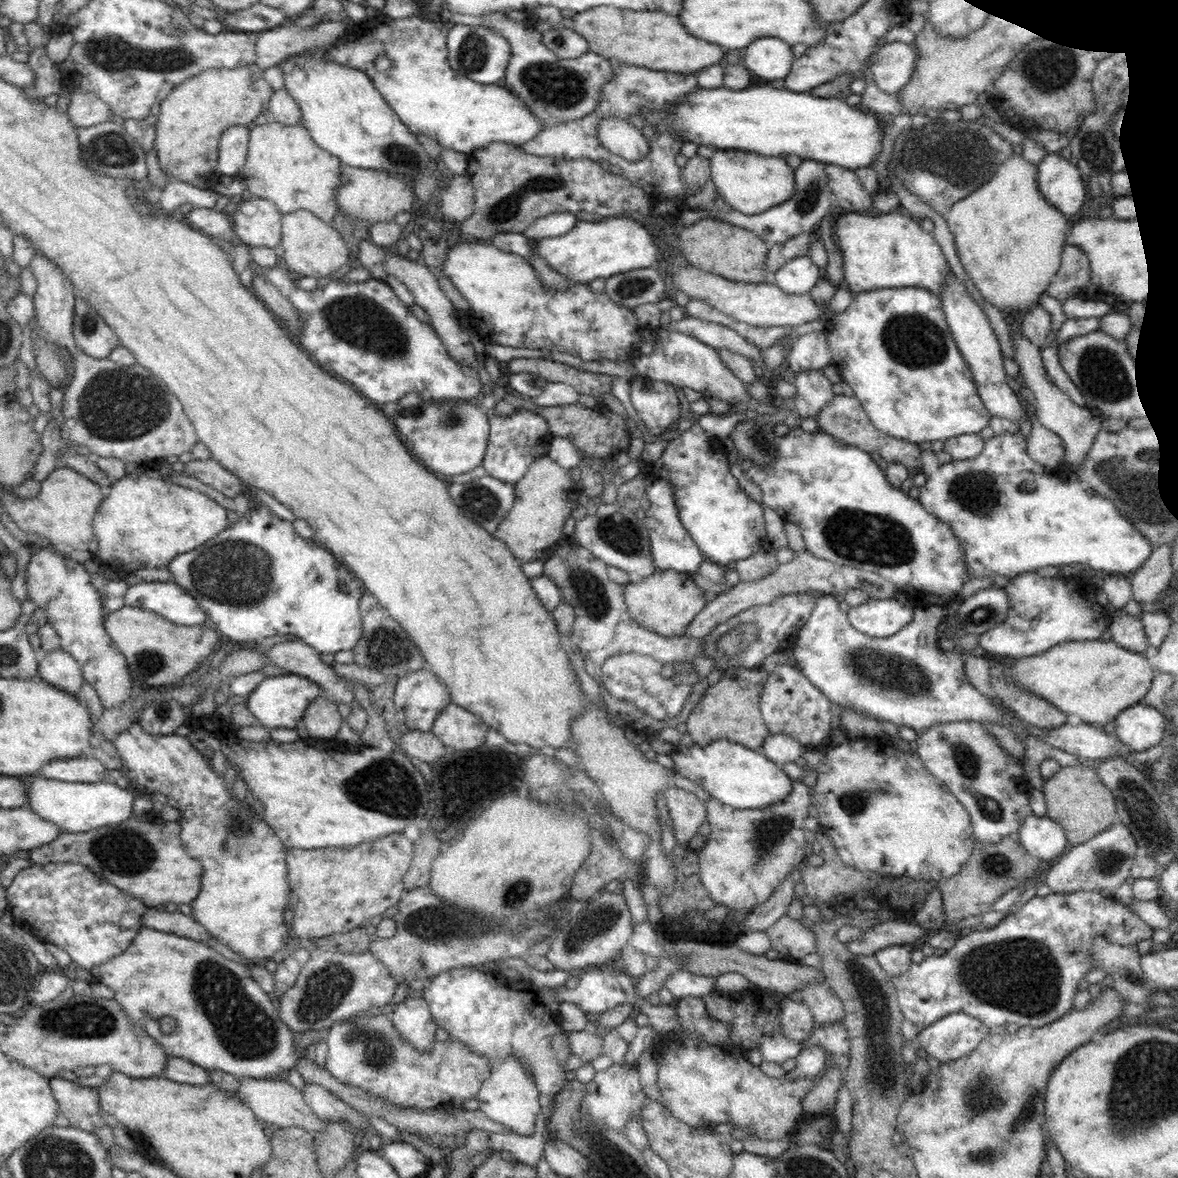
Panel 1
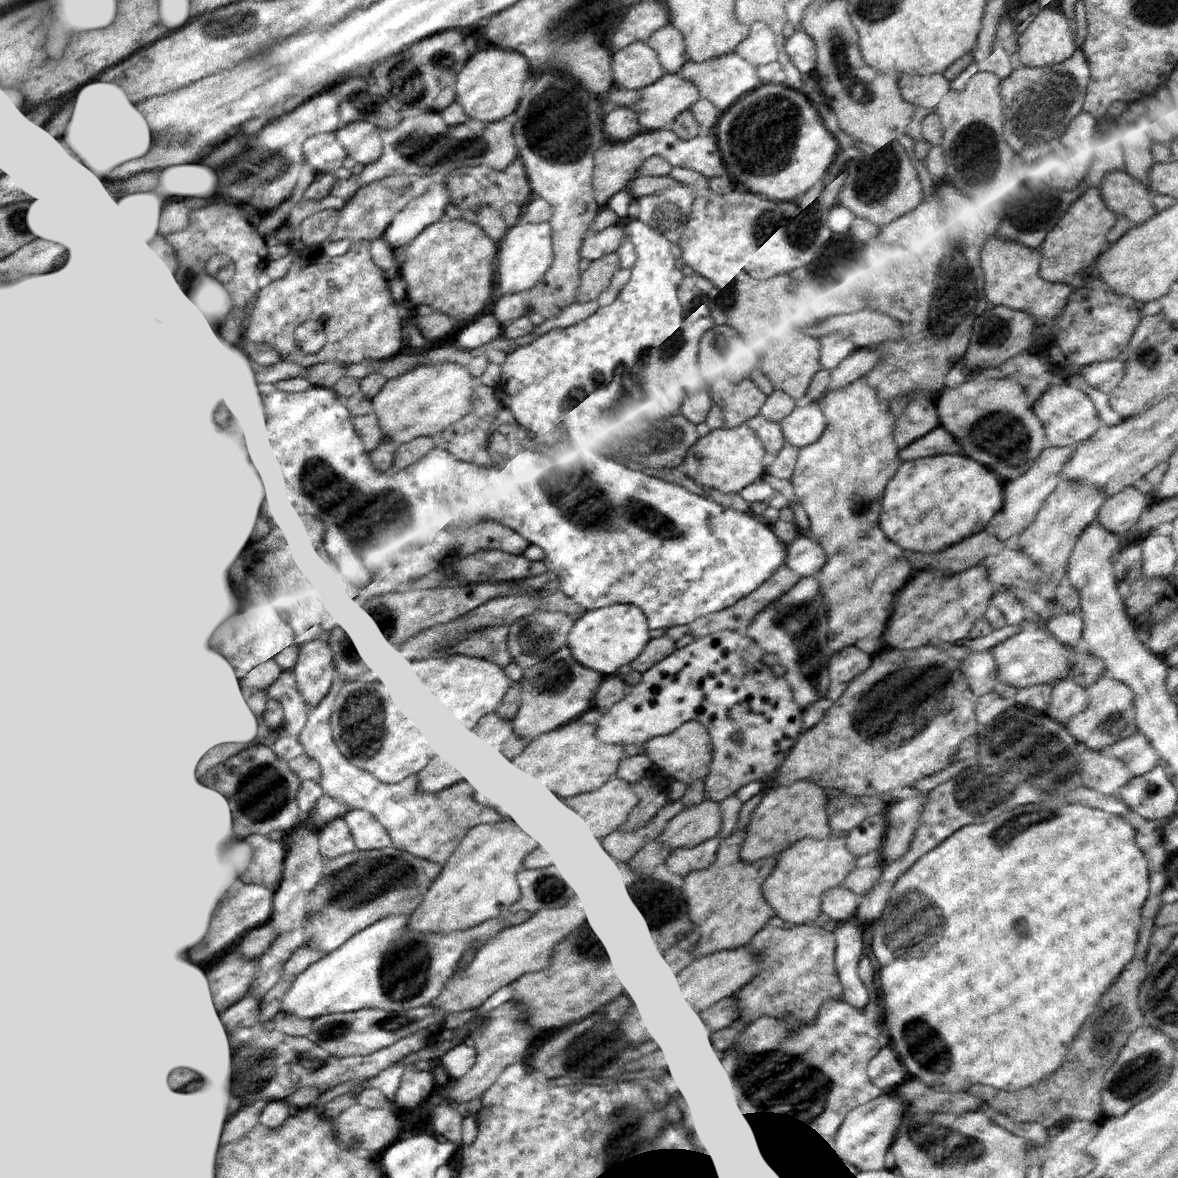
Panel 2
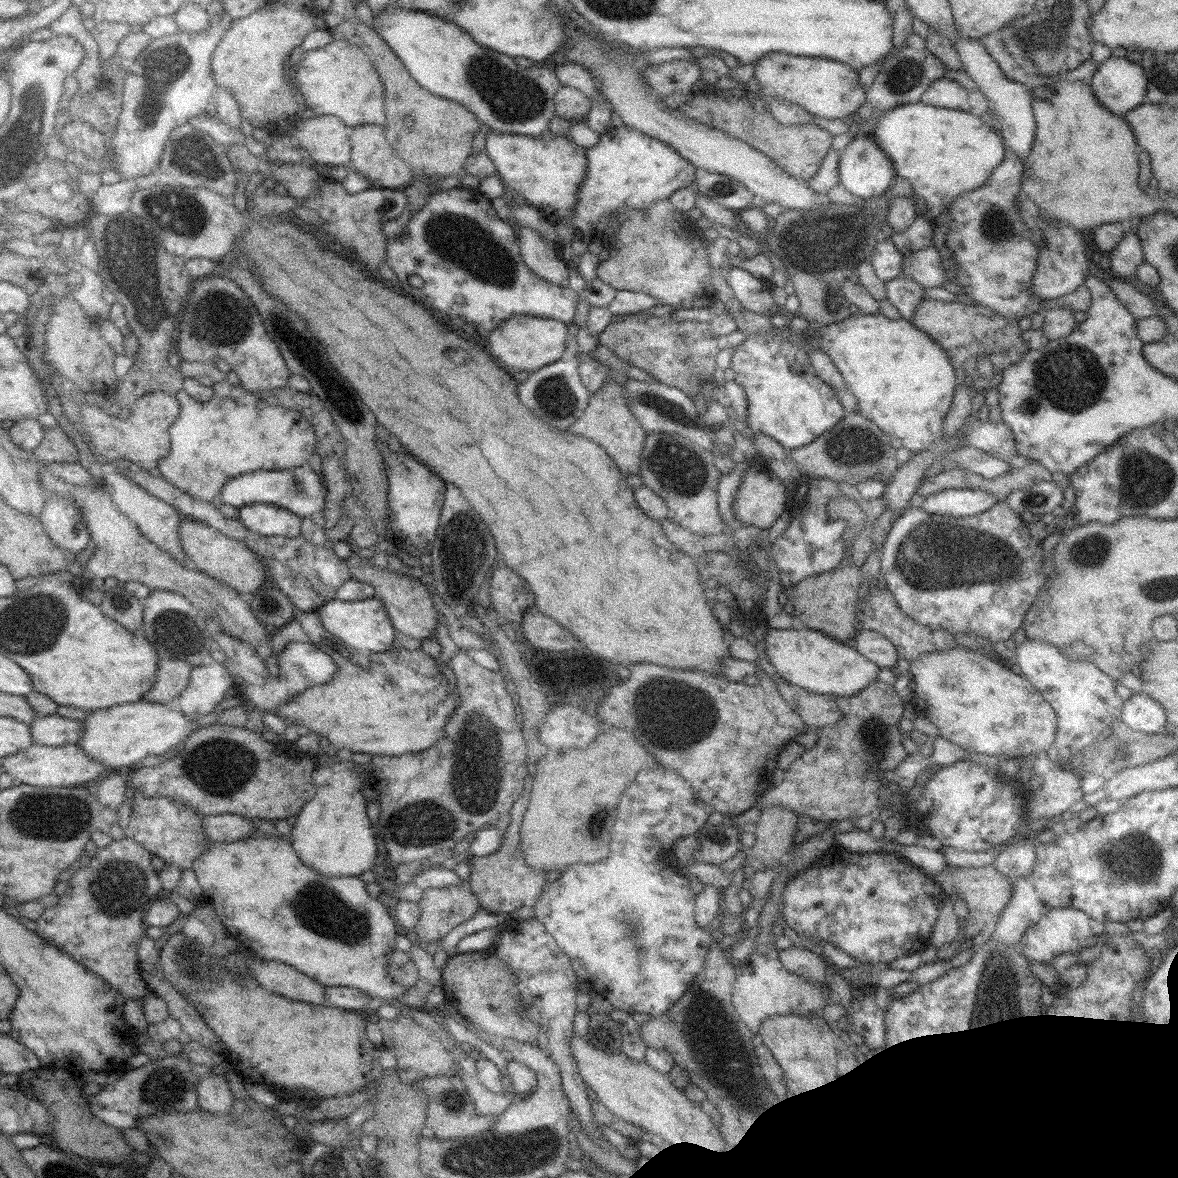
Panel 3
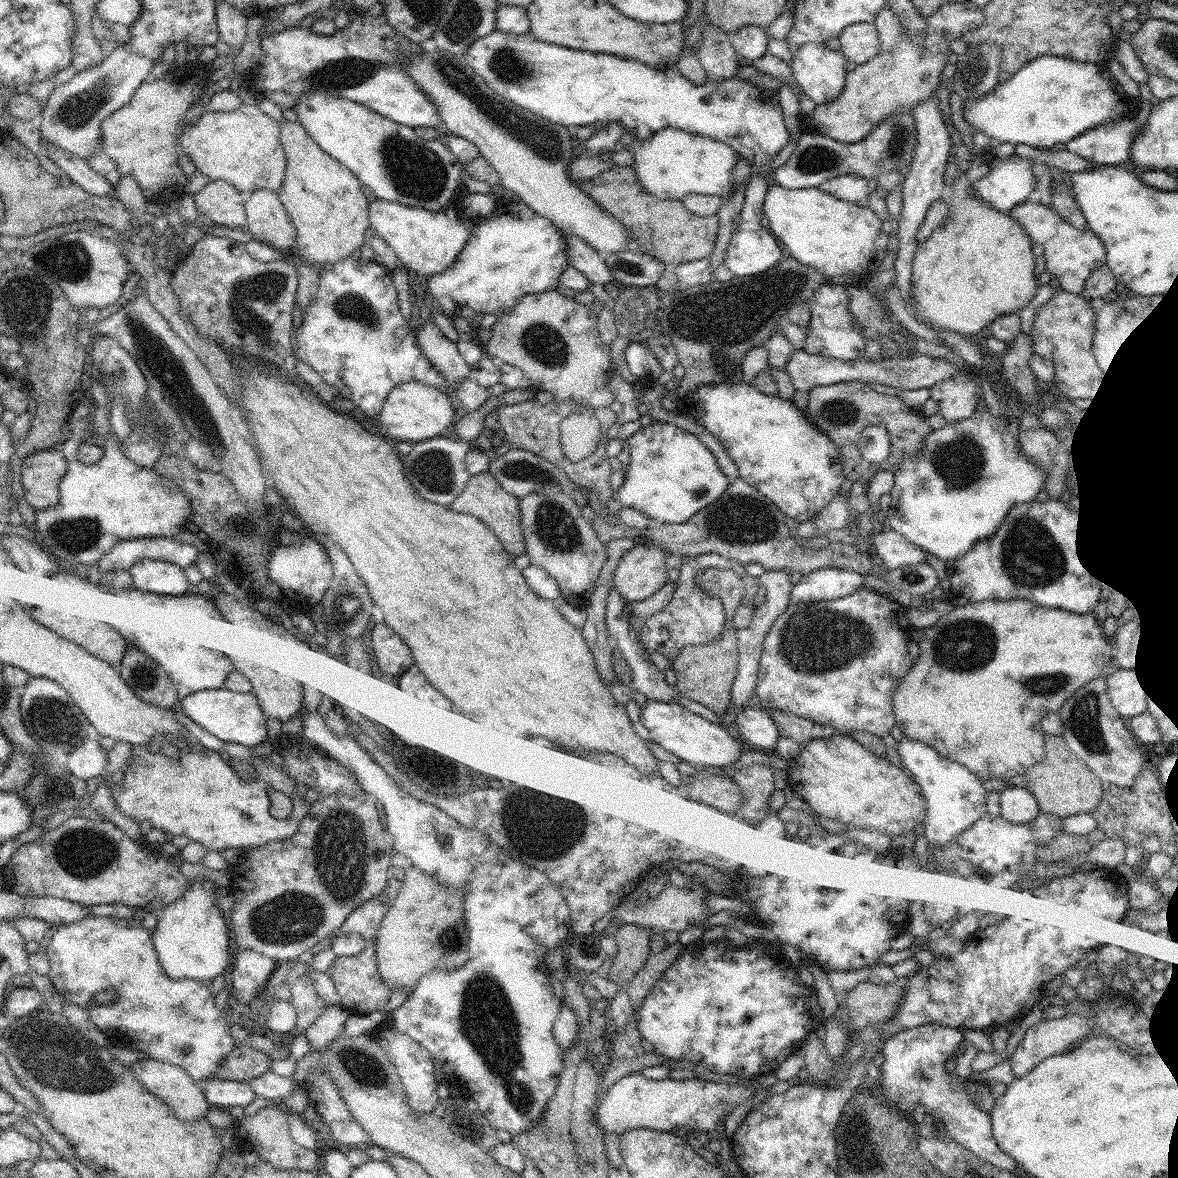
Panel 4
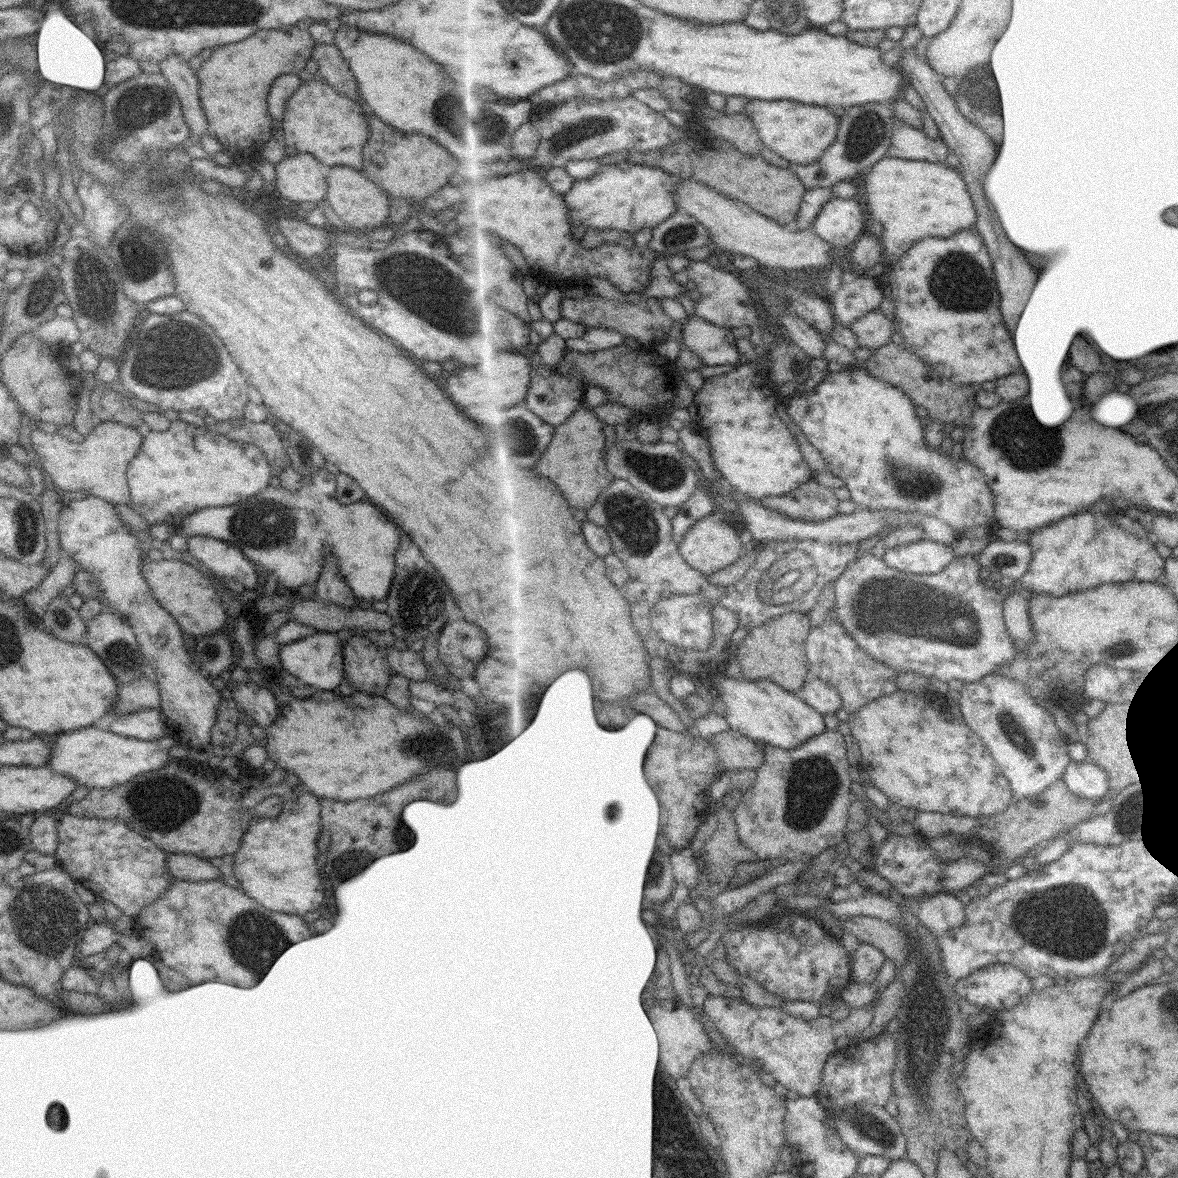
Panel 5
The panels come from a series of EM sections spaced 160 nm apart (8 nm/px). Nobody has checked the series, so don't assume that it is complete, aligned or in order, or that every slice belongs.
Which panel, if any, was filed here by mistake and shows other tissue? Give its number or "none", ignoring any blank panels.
2

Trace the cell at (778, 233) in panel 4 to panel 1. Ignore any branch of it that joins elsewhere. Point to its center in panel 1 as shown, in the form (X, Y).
(880, 251)

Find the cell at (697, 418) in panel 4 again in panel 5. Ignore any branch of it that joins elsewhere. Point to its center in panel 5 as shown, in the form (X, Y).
(868, 432)

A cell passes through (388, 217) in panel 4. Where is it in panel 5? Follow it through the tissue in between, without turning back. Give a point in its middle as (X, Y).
(521, 208)

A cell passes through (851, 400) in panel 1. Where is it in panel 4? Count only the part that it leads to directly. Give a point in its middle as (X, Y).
(841, 411)

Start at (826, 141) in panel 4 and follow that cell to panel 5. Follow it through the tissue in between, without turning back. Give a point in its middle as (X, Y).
(865, 133)

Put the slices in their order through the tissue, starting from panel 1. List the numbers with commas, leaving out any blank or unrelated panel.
1, 5, 3, 4

